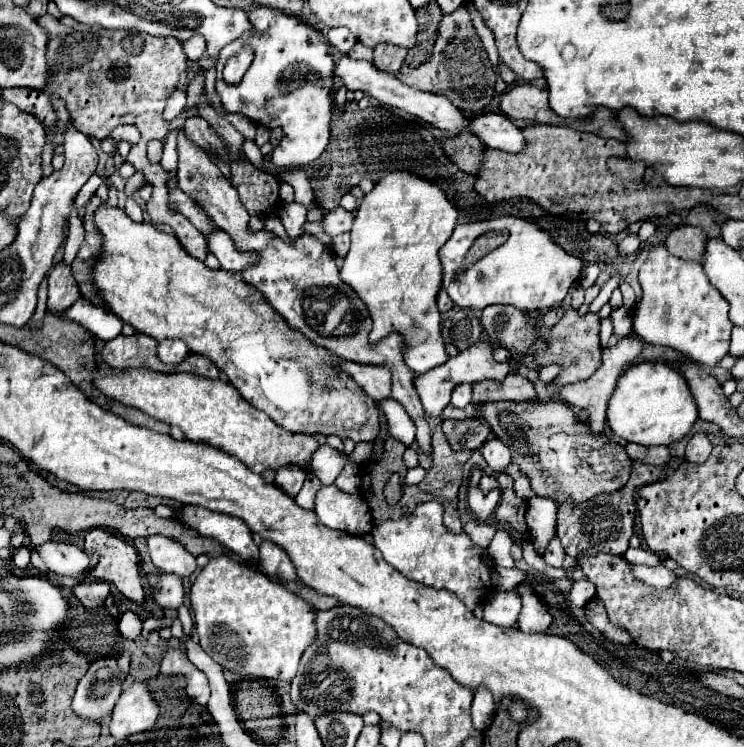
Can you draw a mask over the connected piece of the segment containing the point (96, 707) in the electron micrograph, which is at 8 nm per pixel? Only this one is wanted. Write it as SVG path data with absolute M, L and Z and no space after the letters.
M116 657L96 659L88 673L78 681L72 711L80 719L102 723L112 715L112 709L122 691L122 677L116 665Z

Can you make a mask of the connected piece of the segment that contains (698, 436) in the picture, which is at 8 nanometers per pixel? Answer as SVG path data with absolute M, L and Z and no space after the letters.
M704 431L694 433L694 437L686 445L686 459L692 463L704 463L712 451L712 443Z

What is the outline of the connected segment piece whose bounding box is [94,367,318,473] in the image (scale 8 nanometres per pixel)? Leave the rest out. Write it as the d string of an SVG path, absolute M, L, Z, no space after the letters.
M96 369L94 385L106 397L132 405L150 417L176 425L186 439L202 441L238 457L256 473L280 469L284 465L308 467L318 443L310 435L284 431L264 411L252 407L232 383L222 379L196 377L196 373L156 373L152 369Z

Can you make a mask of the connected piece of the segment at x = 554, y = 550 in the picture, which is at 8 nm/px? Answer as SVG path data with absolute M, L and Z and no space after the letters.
M558 535L552 537L552 541L548 543L548 549L544 551L544 561L552 567L562 567L562 561L564 561L564 549L560 545L560 539Z

